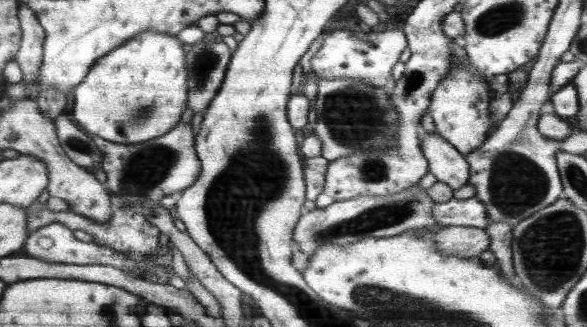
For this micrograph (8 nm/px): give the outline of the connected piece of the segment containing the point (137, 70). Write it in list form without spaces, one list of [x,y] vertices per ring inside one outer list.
[[[149,29],[147,31],[141,31],[141,34],[137,34],[136,38],[131,38],[128,42],[111,51],[105,55],[104,58],[98,60],[96,66],[89,70],[89,74],[85,75],[85,80],[79,86],[76,87],[76,91],[73,92],[75,96],[73,102],[73,118],[82,130],[85,130],[88,134],[95,134],[111,142],[117,142],[117,144],[133,144],[143,143],[147,140],[157,139],[160,136],[168,134],[173,127],[177,126],[177,122],[181,120],[181,112],[187,108],[187,70],[185,70],[185,50],[181,48],[181,42],[175,38],[175,35],[169,33],[155,31]]]

